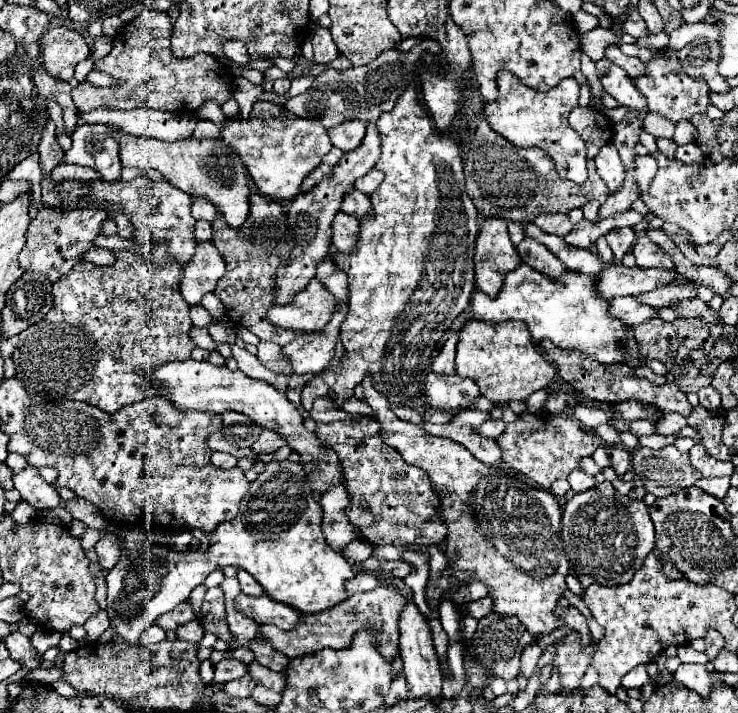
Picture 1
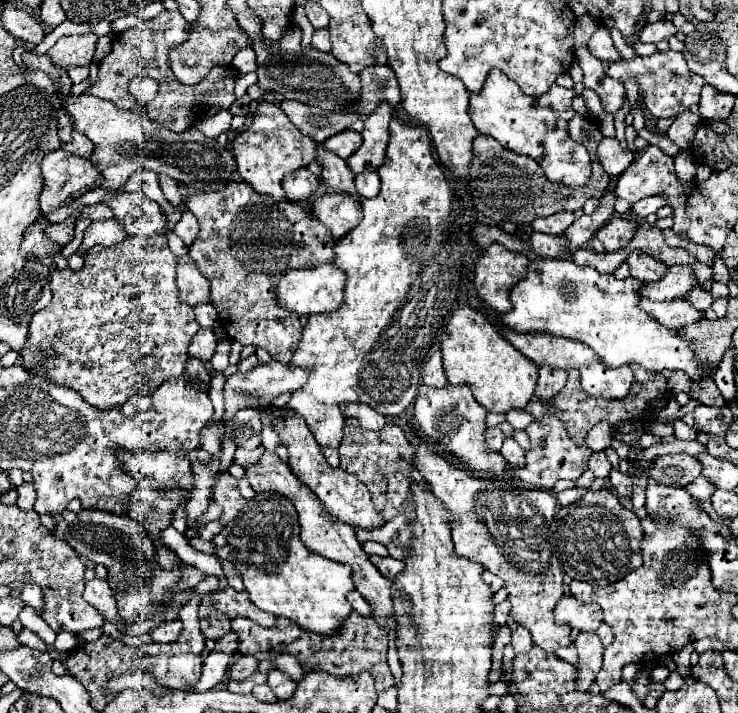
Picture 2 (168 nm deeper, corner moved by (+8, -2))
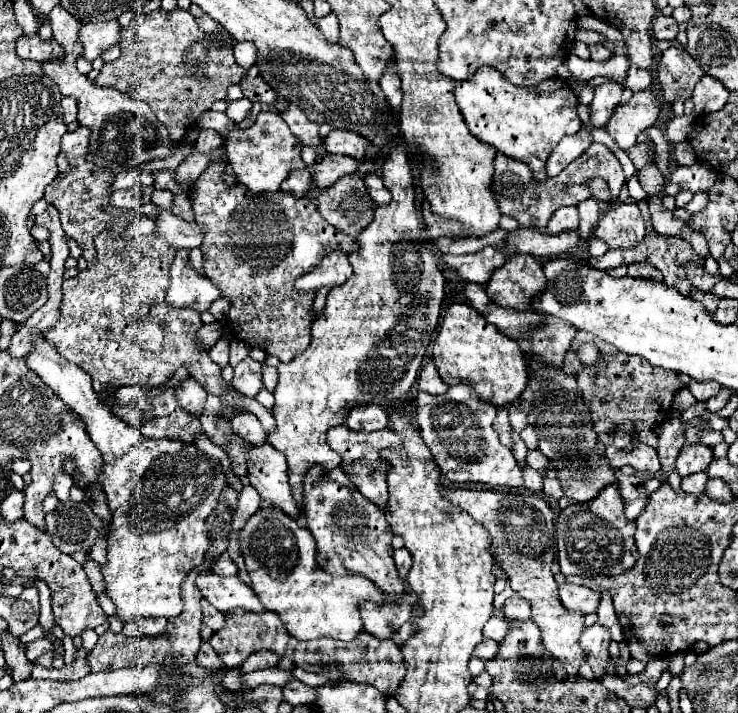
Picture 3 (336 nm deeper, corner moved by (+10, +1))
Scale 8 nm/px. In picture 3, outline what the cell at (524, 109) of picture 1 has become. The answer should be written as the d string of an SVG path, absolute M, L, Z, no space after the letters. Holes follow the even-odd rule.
M480 67L480 69L472 75L472 79L466 79L466 81L456 81L456 89L454 89L454 93L456 93L458 107L460 107L462 115L464 115L464 121L466 121L466 125L468 125L470 133L472 133L474 137L478 137L480 141L484 141L484 143L494 145L500 153L504 153L504 155L508 155L508 157L512 157L512 159L516 159L516 161L526 163L526 165L534 171L534 177L536 177L536 179L540 179L540 181L544 181L544 179L546 179L546 159L550 157L552 149L560 143L560 139L562 139L564 135L576 135L576 133L582 129L582 121L580 121L578 111L576 111L576 109L578 109L578 97L574 95L574 91L572 91L572 87L570 87L570 83L568 83L566 79L552 77L552 79L544 79L544 83L538 83L536 87L516 87L516 85L512 85L510 81L506 81L506 79L504 79L504 75L502 75L498 69L494 69L494 67Z

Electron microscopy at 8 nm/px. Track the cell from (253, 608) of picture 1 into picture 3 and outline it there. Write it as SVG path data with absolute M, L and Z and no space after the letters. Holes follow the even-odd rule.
M202 571L196 577L196 587L204 595L204 599L222 613L234 607L242 607L254 613L264 611L262 603L256 599L256 593L238 577L220 577L210 571Z

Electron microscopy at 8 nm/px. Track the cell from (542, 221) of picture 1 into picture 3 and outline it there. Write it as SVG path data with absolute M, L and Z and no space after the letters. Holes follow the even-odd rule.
M562 207L560 211L556 211L556 215L552 215L548 227L544 229L550 235L560 235L562 231L576 231L580 223L580 215L576 207Z

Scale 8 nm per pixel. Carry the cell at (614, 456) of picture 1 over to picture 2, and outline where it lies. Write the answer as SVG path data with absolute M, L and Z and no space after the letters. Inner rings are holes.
M610 470L610 482L616 490L618 496L632 496L632 478L630 476L624 476L620 470Z

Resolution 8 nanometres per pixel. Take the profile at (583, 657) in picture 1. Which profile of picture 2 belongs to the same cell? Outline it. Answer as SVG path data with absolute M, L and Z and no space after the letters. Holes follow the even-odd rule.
M584 632L578 634L574 645L578 649L578 664L574 666L576 668L576 688L588 690L602 666L604 646L600 644L596 634L584 634Z

